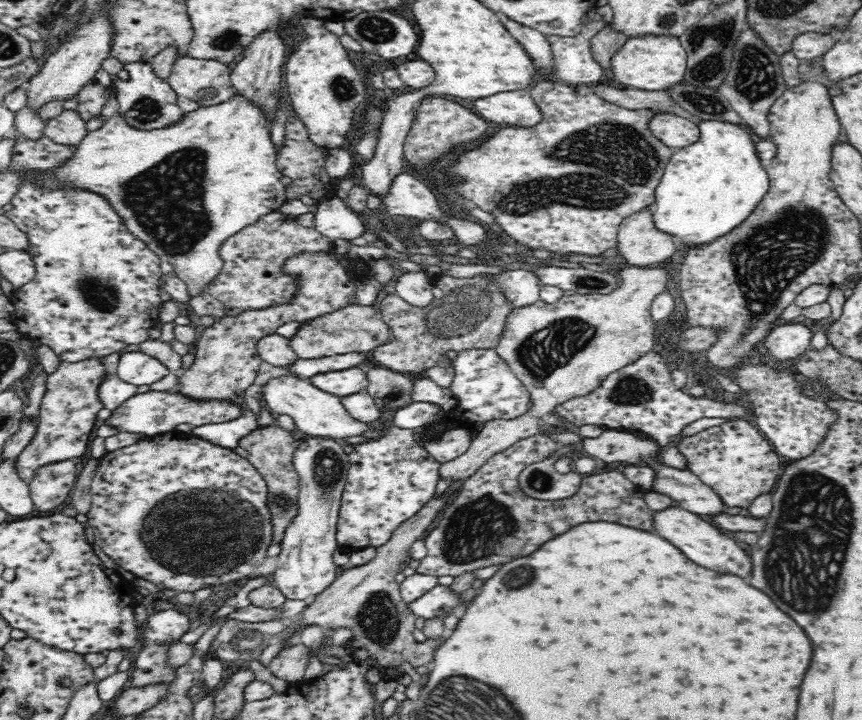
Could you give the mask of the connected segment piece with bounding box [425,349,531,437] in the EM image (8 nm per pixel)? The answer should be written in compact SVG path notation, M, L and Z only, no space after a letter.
M469 349L461 351L449 366L454 367L454 381L449 387L452 395L456 398L456 406L446 412L436 426L430 428L425 436L435 437L448 428L448 422L454 422L456 426L468 427L474 432L479 432L486 421L510 420L522 416L530 408L531 395L518 380L517 376L508 367L508 364L497 354L495 349Z

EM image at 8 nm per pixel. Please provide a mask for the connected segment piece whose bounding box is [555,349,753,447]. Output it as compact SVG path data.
M654 350L638 361L613 372L590 394L563 402L555 408L569 426L594 424L610 430L639 430L653 436L661 447L670 442L670 436L680 434L688 424L700 418L753 419L753 412L742 402L718 400L711 395L693 397L676 389L664 358Z

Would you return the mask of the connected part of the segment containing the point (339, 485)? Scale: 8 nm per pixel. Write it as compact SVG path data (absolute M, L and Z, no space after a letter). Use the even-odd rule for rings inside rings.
M305 436L300 438L300 446L294 452L294 469L300 475L298 512L286 527L276 569L270 579L287 600L306 600L320 595L340 573L332 556L338 549L336 526L350 465L349 455L342 447L334 439Z

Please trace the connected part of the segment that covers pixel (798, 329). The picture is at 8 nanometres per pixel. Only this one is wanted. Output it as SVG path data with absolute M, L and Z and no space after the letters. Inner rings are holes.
M800 322L776 326L764 340L766 352L778 362L794 360L810 349L812 330Z

